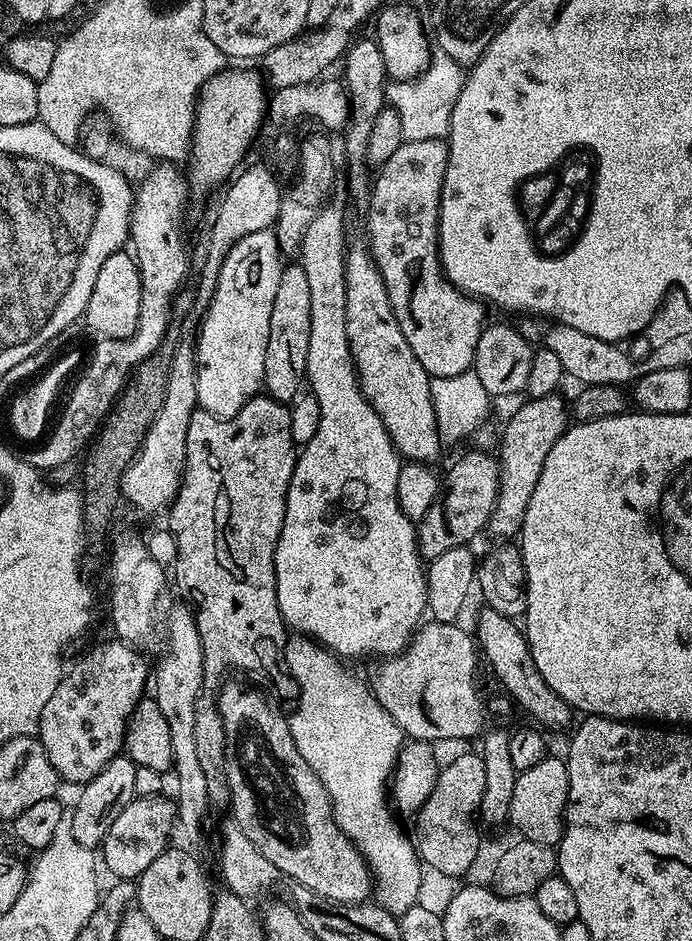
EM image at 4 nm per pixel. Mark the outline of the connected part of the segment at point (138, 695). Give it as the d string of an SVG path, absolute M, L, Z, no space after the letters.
M112 638L101 648L90 649L69 672L67 669L60 677L58 690L50 694L50 702L46 702L42 710L38 737L61 781L69 780L75 786L83 786L94 778L94 774L98 774L98 770L102 770L102 766L106 766L106 762L121 755L128 719L138 702L145 699L144 687L150 684L150 666L148 670L147 664L135 652L133 645Z

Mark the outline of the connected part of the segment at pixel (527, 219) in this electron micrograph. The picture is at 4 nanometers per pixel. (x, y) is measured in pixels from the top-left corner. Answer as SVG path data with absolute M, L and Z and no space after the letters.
M568 144L552 164L520 176L512 184L512 208L516 208L516 220L520 220L536 260L564 260L576 252L577 242L584 240L584 232L592 224L596 188L600 188L600 152L592 144Z

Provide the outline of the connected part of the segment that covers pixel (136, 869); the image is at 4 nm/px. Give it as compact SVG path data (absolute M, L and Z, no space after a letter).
M167 795L137 796L114 818L114 826L106 834L102 845L102 864L113 872L113 877L135 881L169 847L171 830L176 823L176 805Z

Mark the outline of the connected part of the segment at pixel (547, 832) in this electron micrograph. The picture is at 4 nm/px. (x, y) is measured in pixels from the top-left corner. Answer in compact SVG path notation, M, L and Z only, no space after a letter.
M550 754L538 766L531 770L519 773L514 782L514 798L510 798L510 810L508 818L511 827L520 831L519 835L530 842L542 842L543 844L559 845L564 836L564 807L568 801L568 765L556 754Z

